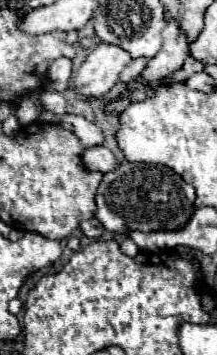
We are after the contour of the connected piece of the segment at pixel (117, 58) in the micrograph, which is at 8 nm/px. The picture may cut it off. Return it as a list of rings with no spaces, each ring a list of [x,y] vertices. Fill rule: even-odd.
[[[98,44],[74,76],[74,92],[92,100],[106,96],[118,82],[118,74],[130,64],[130,54],[120,46]]]

